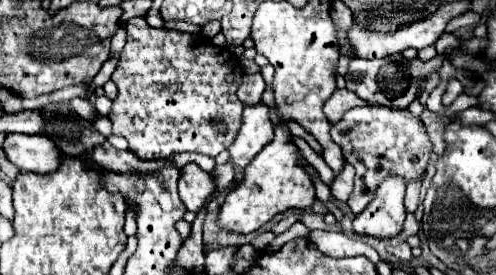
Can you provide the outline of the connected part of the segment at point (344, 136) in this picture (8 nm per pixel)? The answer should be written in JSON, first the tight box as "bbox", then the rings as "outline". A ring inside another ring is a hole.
{"bbox":[330,106,432,214],"outline":[[[360,106],[348,110],[342,120],[330,128],[330,136],[342,148],[348,164],[356,170],[354,192],[348,200],[348,208],[354,214],[360,214],[368,206],[384,176],[400,176],[404,182],[418,180],[426,172],[432,154],[432,142],[422,120],[384,106]]]}

